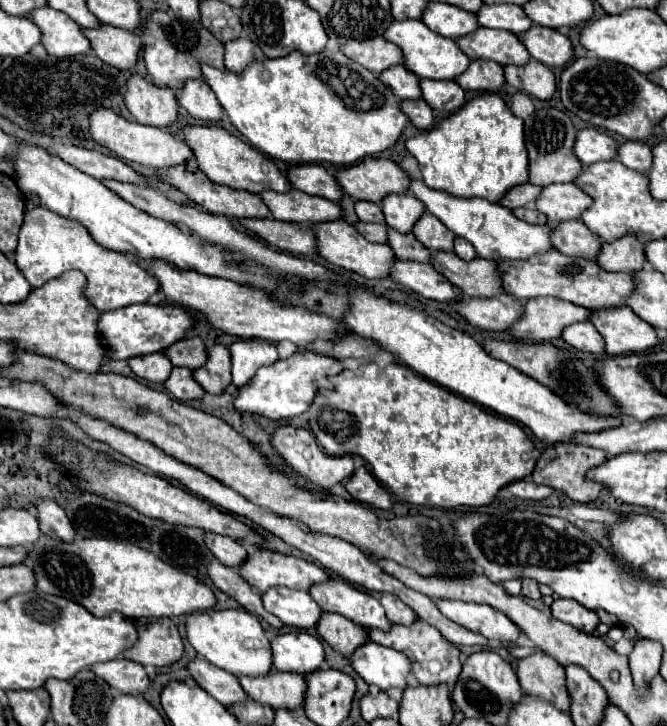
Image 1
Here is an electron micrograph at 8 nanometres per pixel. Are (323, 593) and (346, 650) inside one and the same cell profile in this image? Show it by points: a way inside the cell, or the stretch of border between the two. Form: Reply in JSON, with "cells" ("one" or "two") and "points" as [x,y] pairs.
{"cells":"two","points":[[323,612],[331,612],[335,615],[345,616],[345,619],[351,620],[354,624],[359,624],[362,628],[366,628],[366,630],[369,631]]}

